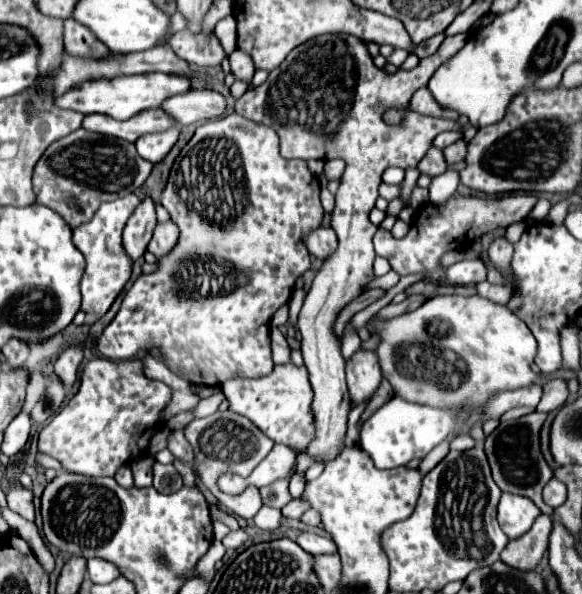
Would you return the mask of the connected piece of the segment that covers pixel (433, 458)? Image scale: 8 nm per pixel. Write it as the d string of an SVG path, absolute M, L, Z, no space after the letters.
M440 444L440 448L436 448L436 450L432 450L422 462L420 462L420 466L418 466L418 470L420 470L420 474L422 476L426 476L444 456L448 454L448 444Z

